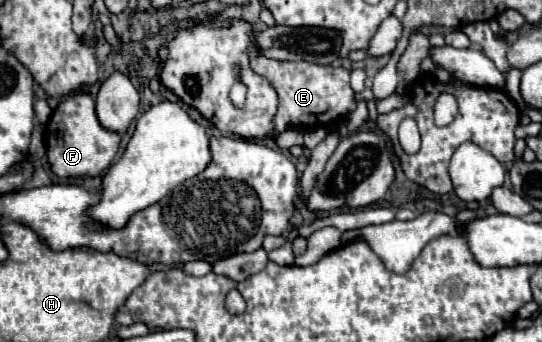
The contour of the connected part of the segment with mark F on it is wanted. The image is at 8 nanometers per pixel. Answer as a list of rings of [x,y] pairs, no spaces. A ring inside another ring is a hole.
[[[89,93],[67,95],[65,101],[53,111],[51,119],[45,125],[43,135],[45,135],[47,159],[49,159],[51,171],[57,177],[73,177],[73,179],[101,175],[115,159],[119,151],[119,141],[121,141],[121,135],[107,131],[99,125],[95,115],[95,101]],[[55,129],[59,129],[59,135],[63,133],[59,139]]]

